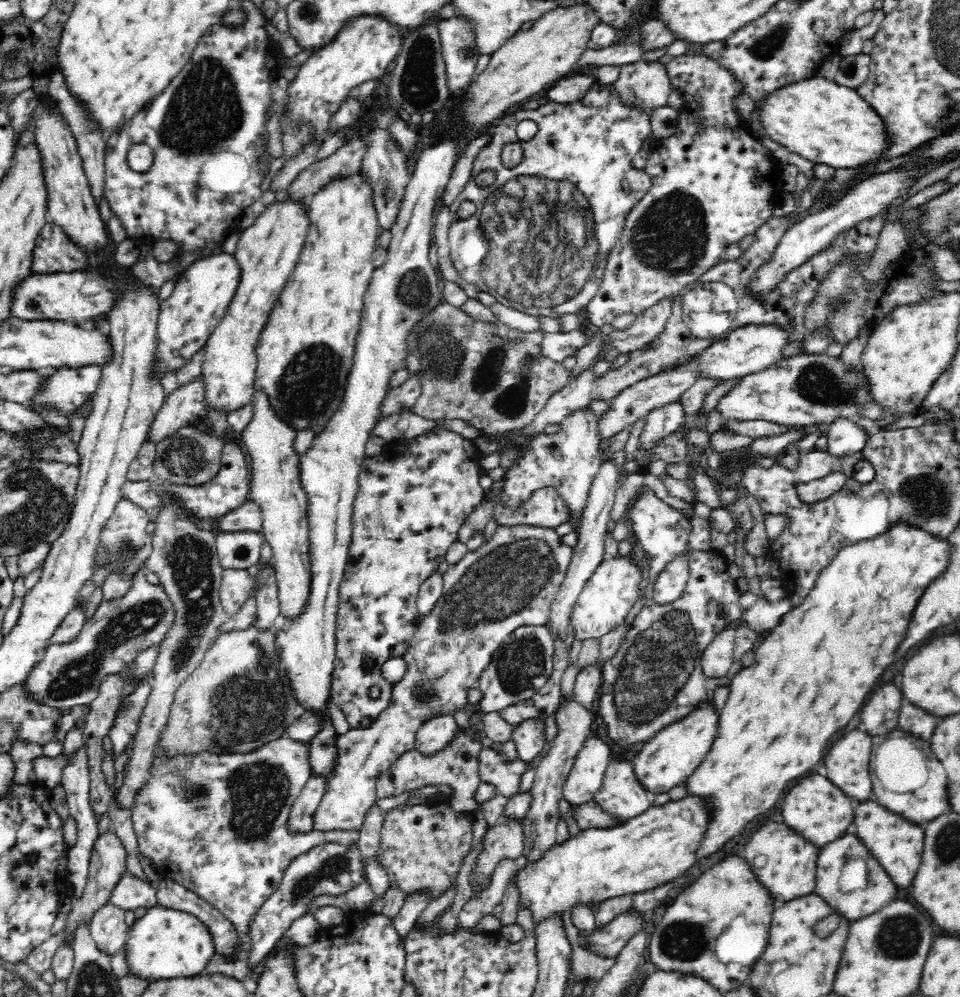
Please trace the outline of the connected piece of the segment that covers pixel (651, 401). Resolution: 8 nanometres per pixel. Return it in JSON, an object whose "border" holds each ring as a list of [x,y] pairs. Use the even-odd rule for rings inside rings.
{"border":[[[691,364],[690,366],[680,368],[680,370],[668,372],[668,374],[665,372],[656,374],[645,380],[636,382],[636,384],[630,386],[630,388],[622,390],[615,398],[608,400],[608,411],[602,412],[602,414],[598,416],[599,438],[601,440],[612,438],[612,436],[628,428],[630,424],[642,419],[650,411],[677,400],[690,386],[696,383],[697,379],[699,379],[697,365]]]}

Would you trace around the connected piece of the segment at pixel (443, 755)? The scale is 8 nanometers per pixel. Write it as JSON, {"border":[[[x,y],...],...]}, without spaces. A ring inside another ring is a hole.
{"border":[[[477,713],[470,717],[469,732],[460,728],[455,741],[431,757],[420,754],[415,748],[400,754],[396,762],[392,762],[390,768],[377,778],[377,797],[381,799],[398,796],[404,792],[424,788],[424,786],[443,783],[453,788],[451,794],[448,795],[448,801],[454,810],[459,814],[472,813],[478,807],[475,794],[481,782],[478,776],[478,757],[476,757],[478,752],[483,749],[480,741],[483,734],[479,724],[480,715]]]}

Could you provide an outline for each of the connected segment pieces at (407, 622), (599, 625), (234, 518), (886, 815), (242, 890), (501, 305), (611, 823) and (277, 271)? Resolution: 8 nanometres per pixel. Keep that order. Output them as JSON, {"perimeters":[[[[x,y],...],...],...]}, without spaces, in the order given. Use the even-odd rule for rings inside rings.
{"perimeters":[[[[438,425],[413,440],[388,444],[379,455],[368,456],[362,462],[348,560],[339,586],[341,602],[337,614],[337,648],[331,682],[332,702],[344,713],[350,729],[368,728],[390,702],[393,684],[382,676],[381,666],[391,658],[404,657],[414,634],[420,584],[445,560],[450,545],[458,541],[458,530],[486,498],[486,492],[478,483],[482,458],[473,440],[465,440],[456,432],[444,430]],[[366,658],[374,659],[371,669],[363,668]],[[373,686],[381,690],[376,699],[369,697],[369,689]]],[[[605,557],[596,567],[594,574],[586,581],[580,591],[574,610],[571,614],[571,624],[576,640],[599,639],[608,634],[614,627],[624,622],[632,605],[636,604],[640,594],[642,572],[631,557]]],[[[249,500],[243,506],[220,517],[218,528],[224,532],[252,530],[260,533],[263,530],[261,508],[254,501]]],[[[875,799],[874,802],[870,802],[870,800],[862,802],[856,808],[854,826],[856,826],[856,836],[866,844],[870,855],[884,866],[884,871],[890,874],[892,881],[902,888],[908,888],[918,872],[918,866],[920,866],[922,848],[924,848],[924,830],[918,824],[886,810]]],[[[288,736],[267,742],[244,754],[216,755],[204,751],[189,757],[180,755],[169,761],[158,757],[153,760],[148,782],[138,791],[135,803],[130,808],[138,850],[162,865],[166,877],[192,889],[200,898],[212,904],[212,907],[220,910],[228,921],[234,923],[239,933],[241,951],[237,954],[237,959],[226,961],[216,953],[204,970],[205,974],[220,972],[245,981],[248,977],[246,960],[249,925],[261,904],[280,890],[285,872],[296,856],[326,842],[359,847],[358,830],[312,830],[307,833],[288,831],[286,822],[292,804],[310,777],[308,744]]],[[[479,291],[477,299],[488,307],[495,315],[498,322],[521,330],[522,332],[542,332],[543,328],[539,316],[522,312],[507,305],[507,301],[499,299],[496,294]]],[[[593,798],[588,802],[582,802],[582,804],[572,804],[572,807],[574,809],[572,812],[574,820],[578,822],[582,831],[586,829],[607,829],[624,823],[624,818],[610,814]]],[[[276,201],[268,205],[251,226],[241,231],[233,253],[240,267],[240,282],[222,320],[203,348],[200,378],[204,384],[205,410],[216,408],[228,415],[253,402],[258,370],[256,345],[304,246],[308,232],[304,206],[305,202],[300,201]]]]}

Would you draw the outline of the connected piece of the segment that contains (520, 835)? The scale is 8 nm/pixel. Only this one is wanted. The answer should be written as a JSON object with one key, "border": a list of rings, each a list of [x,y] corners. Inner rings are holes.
{"border":[[[502,815],[492,828],[485,832],[483,849],[477,857],[475,871],[471,875],[471,885],[482,884],[493,874],[497,863],[503,859],[516,859],[523,854],[525,817],[512,818]]]}

